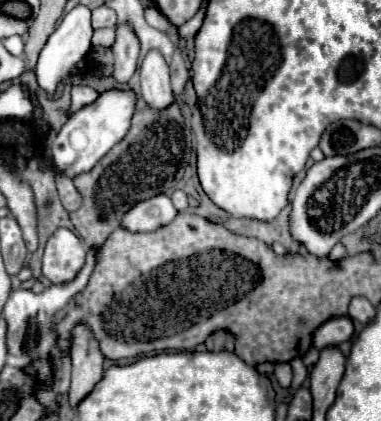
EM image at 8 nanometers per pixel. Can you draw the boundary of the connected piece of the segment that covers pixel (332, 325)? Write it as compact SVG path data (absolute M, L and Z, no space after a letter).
M333 318L327 320L319 330L313 334L313 346L317 350L325 350L329 346L337 346L345 340L349 340L353 334L353 324L349 318Z

